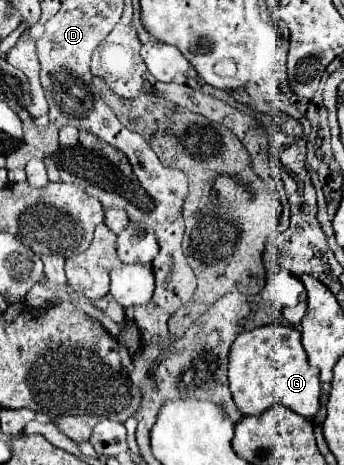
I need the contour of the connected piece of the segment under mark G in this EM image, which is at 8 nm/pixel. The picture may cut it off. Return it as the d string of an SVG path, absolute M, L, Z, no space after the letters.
M268 324L242 332L230 348L230 392L244 416L258 416L274 404L284 404L304 418L314 418L320 408L318 370L308 364L300 332L286 324Z

